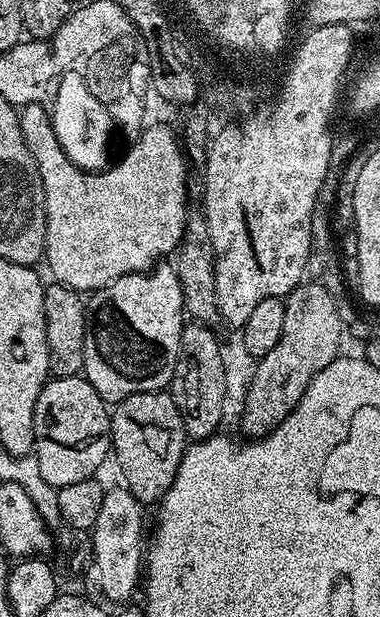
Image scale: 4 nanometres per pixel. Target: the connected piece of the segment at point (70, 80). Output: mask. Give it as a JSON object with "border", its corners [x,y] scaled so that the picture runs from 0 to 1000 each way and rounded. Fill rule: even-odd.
{"border":[[[187,115],[158,126],[153,151],[145,152],[132,173],[137,207],[187,264],[221,277],[276,276],[289,261],[284,248],[300,201],[276,173],[237,151],[211,118]]]}

